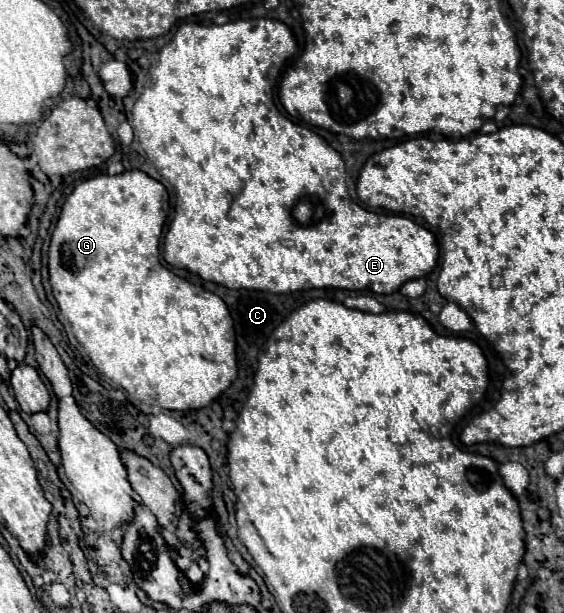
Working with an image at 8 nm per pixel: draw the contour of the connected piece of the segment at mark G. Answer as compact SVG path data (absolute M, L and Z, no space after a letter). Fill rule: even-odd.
M129 170L121 172L115 176L95 176L85 182L75 186L75 190L69 194L65 200L57 226L51 236L51 254L47 260L49 268L49 282L51 282L51 292L59 304L61 314L71 322L71 330L77 338L77 342L87 350L87 354L93 362L93 366L99 370L101 378L112 386L123 388L129 395L128 400L145 414L158 414L167 411L193 411L209 406L215 398L225 391L227 386L235 380L237 376L237 362L235 362L235 332L233 332L233 320L231 314L225 306L225 302L213 294L207 292L201 286L195 286L187 282L185 278L179 278L171 270L167 270L159 262L159 238L163 232L165 218L169 214L169 194L165 186L153 178L149 178L145 172L139 170Z

